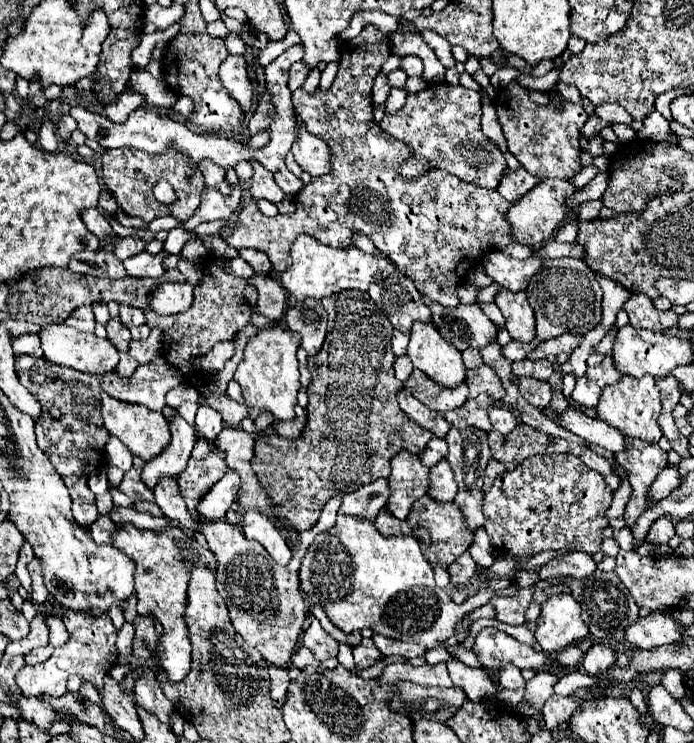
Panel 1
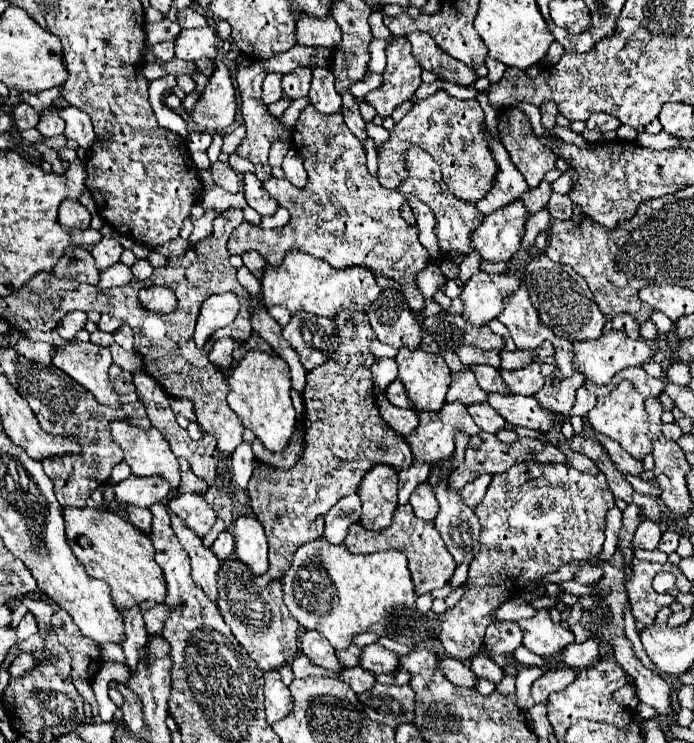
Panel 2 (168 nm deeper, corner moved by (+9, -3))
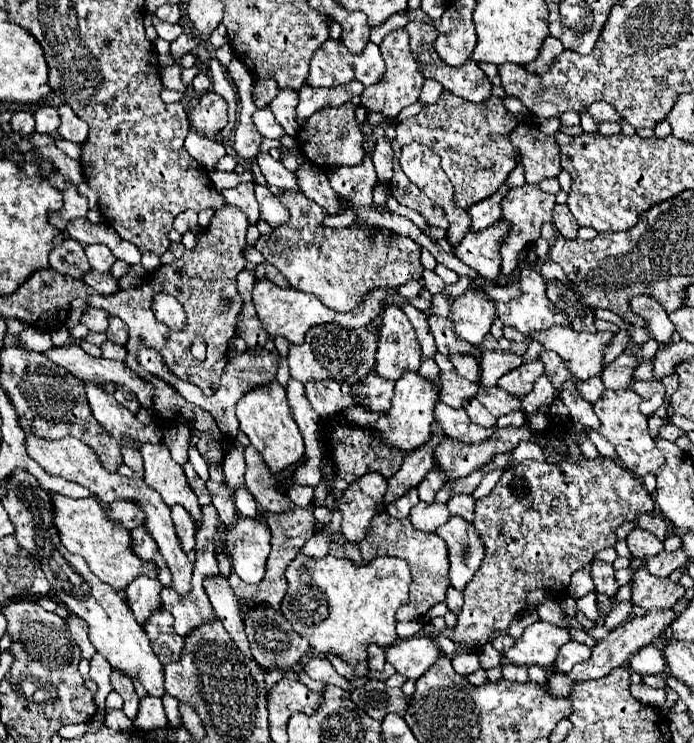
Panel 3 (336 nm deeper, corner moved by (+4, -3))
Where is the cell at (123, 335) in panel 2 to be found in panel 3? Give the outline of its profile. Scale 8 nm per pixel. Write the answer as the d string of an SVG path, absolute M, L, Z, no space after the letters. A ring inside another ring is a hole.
M109 317L109 327L105 331L107 339L117 343L117 345L125 345L127 343L127 325L119 319L119 317Z

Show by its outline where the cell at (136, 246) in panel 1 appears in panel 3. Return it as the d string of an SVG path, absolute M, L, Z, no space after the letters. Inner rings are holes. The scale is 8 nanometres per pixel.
M87 245L87 247L85 247L85 255L87 255L87 259L89 259L91 269L95 269L95 271L99 271L99 273L107 273L109 267L117 261L117 259L113 257L111 249L105 247L105 245Z

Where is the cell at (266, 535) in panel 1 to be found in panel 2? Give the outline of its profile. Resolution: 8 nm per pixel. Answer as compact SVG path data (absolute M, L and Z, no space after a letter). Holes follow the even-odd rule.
M238 517L232 527L236 541L236 557L244 561L254 575L264 575L268 571L268 543L264 529L256 517Z

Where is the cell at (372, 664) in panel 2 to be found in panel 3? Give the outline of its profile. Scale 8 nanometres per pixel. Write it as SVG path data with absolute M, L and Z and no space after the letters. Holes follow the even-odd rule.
M415 635L411 639L399 641L385 649L387 661L397 669L397 673L419 679L441 655L441 647L433 641L431 635Z

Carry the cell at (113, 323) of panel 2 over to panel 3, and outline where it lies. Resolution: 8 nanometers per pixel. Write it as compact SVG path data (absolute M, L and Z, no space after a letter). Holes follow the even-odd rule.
M87 309L85 313L83 313L83 317L79 319L79 323L81 325L85 325L89 331L103 331L103 329L107 329L107 313L105 311L101 311L101 309Z

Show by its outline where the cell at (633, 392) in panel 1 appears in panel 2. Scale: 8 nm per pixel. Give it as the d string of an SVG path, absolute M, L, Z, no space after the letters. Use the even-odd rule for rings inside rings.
M620 381L614 391L610 391L604 397L598 397L596 407L588 413L588 421L598 433L604 433L610 439L618 441L622 449L628 451L632 457L644 459L648 453L652 453L652 439L650 439L648 421L646 421L644 397L636 391L636 387L630 381Z

